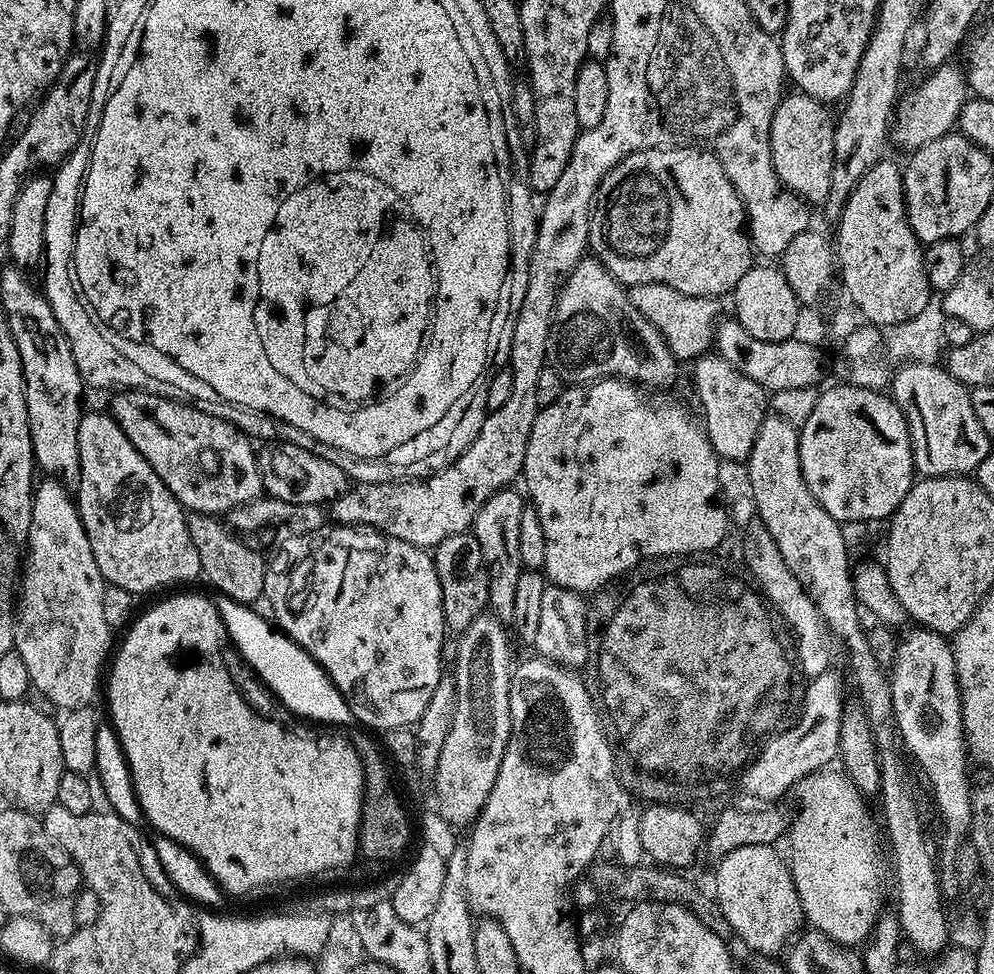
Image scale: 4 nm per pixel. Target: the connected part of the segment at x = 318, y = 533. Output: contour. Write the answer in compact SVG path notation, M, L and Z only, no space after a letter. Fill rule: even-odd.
M350 524L339 526L325 526L314 530L310 534L298 534L297 536L285 535L276 557L267 561L266 582L264 583L263 599L268 600L272 612L276 615L275 623L286 636L305 649L328 673L329 678L336 684L337 689L348 700L349 706L357 721L364 724L368 730L380 728L407 728L419 721L427 704L431 702L434 694L437 677L442 672L440 667L440 651L444 648L444 636L446 637L446 625L444 611L442 610L442 586L438 582L435 559L425 549L414 546L410 542L402 542L398 538L388 536L385 532L379 532L377 528L361 528Z

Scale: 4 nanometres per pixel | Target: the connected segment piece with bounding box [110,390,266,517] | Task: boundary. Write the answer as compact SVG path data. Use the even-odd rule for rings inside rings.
M120 390L115 393L110 407L113 416L134 446L150 462L150 466L162 478L162 482L189 513L205 512L219 517L232 508L248 504L265 495L264 474L261 461L256 461L253 441L232 424L231 419L203 412L179 399L143 390Z

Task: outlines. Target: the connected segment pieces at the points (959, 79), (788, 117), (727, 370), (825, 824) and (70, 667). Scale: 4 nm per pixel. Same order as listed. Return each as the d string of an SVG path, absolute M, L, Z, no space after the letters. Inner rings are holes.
M951 63L943 64L931 71L928 80L913 92L905 91L901 95L894 113L894 127L890 132L893 145L915 150L926 146L926 142L934 142L934 138L949 135L957 127L962 106L970 99L970 89L965 69L952 67Z
M802 91L781 95L770 124L772 161L780 181L809 205L823 205L830 194L834 174L834 134L836 120L828 113L829 105Z
M718 354L698 357L691 368L692 378L696 382L696 394L700 398L700 408L704 411L704 416L702 415L704 431L707 432L712 442L712 448L715 449L721 461L747 461L748 455L754 450L754 442L758 438L764 417L770 412L769 393L765 392L762 386L758 386L758 382L754 382L754 378L746 378L746 374L742 374L734 366L730 366L730 362L726 362L726 358L722 358Z
M832 771L813 772L798 785L801 812L797 816L795 813L790 824L793 848L790 867L794 886L803 904L805 921L815 931L826 934L838 944L860 946L872 935L872 928L882 915L880 907L884 904L886 852L884 856L883 850L880 849L882 828L878 820L876 825L876 820L868 809L869 801L865 794L848 779L843 771Z
M44 478L41 484L39 481L35 485L26 563L22 568L22 591L18 596L14 650L22 654L22 660L30 670L32 686L44 691L57 706L88 706L95 701L92 699L96 696L96 687L99 684L101 687L102 673L106 668L104 655L108 652L110 633L103 610L106 581L98 570L94 550L90 550L90 538L80 521L77 501L73 493L71 496L68 492L71 492L69 485L56 478Z

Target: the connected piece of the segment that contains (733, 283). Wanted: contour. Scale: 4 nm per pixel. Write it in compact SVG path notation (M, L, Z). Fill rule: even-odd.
M669 146L667 148L651 148L630 154L606 174L606 178L601 182L600 189L596 195L596 203L592 205L592 221L588 231L588 247L591 255L597 260L604 261L604 268L616 280L625 286L634 284L645 284L646 282L658 282L666 286L674 286L674 290L682 290L682 294L691 296L711 296L721 298L731 293L738 286L742 274L753 267L754 249L752 241L746 231L746 217L744 214L744 203L740 200L740 195L734 190L726 170L720 164L720 159L703 148L693 148L691 146Z

